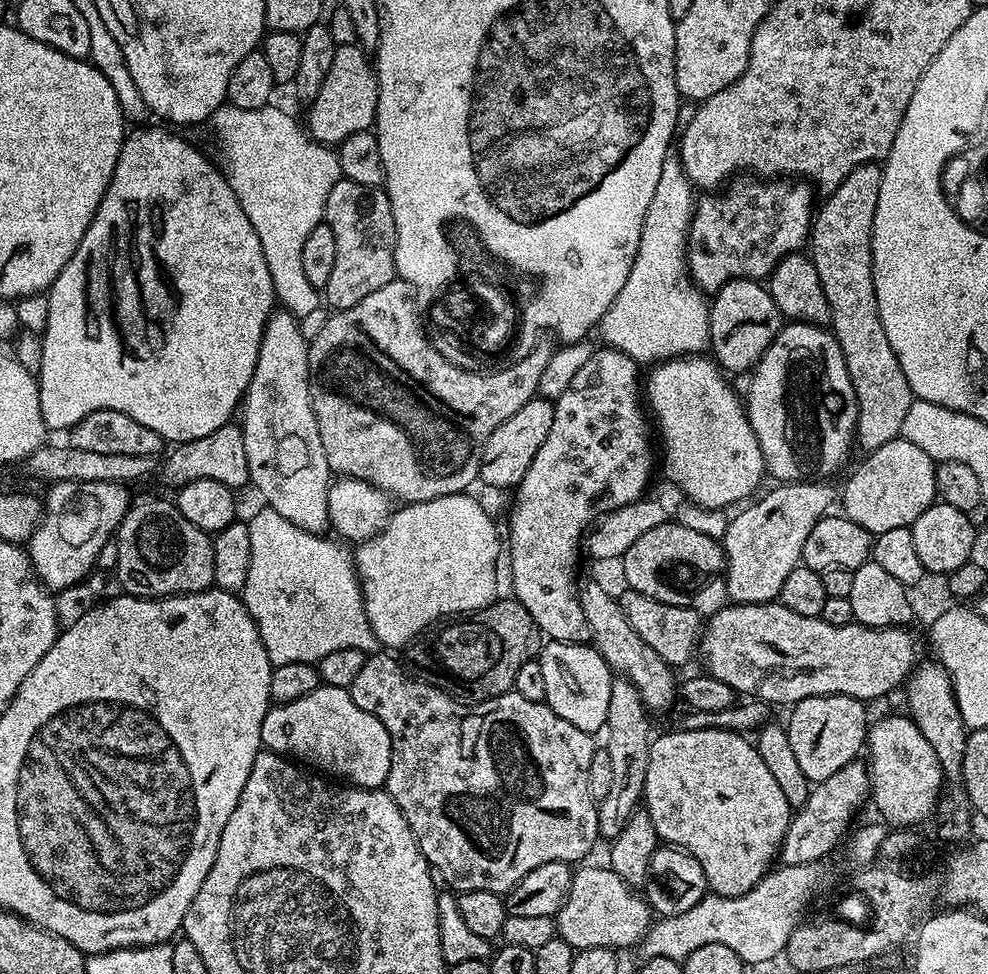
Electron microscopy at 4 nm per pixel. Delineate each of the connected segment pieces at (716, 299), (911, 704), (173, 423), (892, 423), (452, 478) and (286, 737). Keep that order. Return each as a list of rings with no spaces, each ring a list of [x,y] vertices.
[[[731,280],[711,297],[710,352],[725,373],[744,371],[747,373],[755,369],[770,342],[774,342],[774,338],[780,333],[781,327],[782,317],[778,306],[761,281]]]
[[[921,663],[915,669],[915,678],[907,681],[906,712],[918,726],[918,730],[922,730],[922,738],[926,738],[926,742],[930,742],[930,746],[934,746],[934,754],[938,754],[938,762],[944,768],[945,777],[949,781],[956,782],[960,780],[962,758],[966,750],[969,729],[965,727],[962,714],[959,712],[959,704],[956,701],[950,673],[942,663],[933,663]]]
[[[140,128],[137,132],[129,131],[125,135],[124,145],[118,154],[118,162],[116,163],[116,169],[112,175],[110,186],[106,190],[106,194],[102,198],[98,210],[94,214],[94,218],[90,222],[90,226],[86,230],[86,234],[82,238],[78,250],[74,250],[70,262],[66,262],[66,266],[62,266],[58,278],[46,293],[48,297],[48,313],[46,314],[46,326],[42,333],[41,360],[38,367],[40,409],[42,410],[45,429],[52,431],[53,428],[56,432],[62,431],[63,428],[64,431],[71,430],[82,418],[86,418],[86,414],[105,408],[106,410],[118,410],[122,414],[134,418],[139,424],[146,426],[150,430],[154,430],[165,442],[183,442],[193,440],[194,438],[206,438],[210,434],[214,434],[214,430],[218,430],[223,424],[227,424],[233,419],[232,411],[235,408],[237,411],[241,407],[245,392],[248,389],[248,383],[250,383],[251,376],[254,374],[255,362],[258,360],[259,346],[263,342],[264,328],[267,326],[269,317],[272,316],[274,309],[277,307],[278,301],[276,291],[274,290],[274,282],[270,278],[270,270],[266,266],[266,254],[262,254],[262,242],[258,242],[258,234],[254,230],[254,226],[250,226],[250,218],[246,218],[246,210],[242,210],[242,206],[230,186],[227,175],[217,165],[216,168],[194,145],[187,144],[182,137],[175,136],[174,133],[167,132],[164,128]]]
[[[879,163],[859,164],[848,177],[832,192],[827,193],[824,205],[819,205],[812,222],[810,233],[810,258],[818,270],[818,278],[822,278],[822,290],[826,294],[826,302],[832,311],[830,331],[840,344],[842,354],[846,358],[846,370],[850,374],[850,382],[854,386],[856,405],[858,406],[858,444],[864,447],[865,453],[886,446],[886,442],[897,439],[902,430],[902,422],[906,422],[906,410],[910,410],[914,399],[910,382],[906,382],[906,374],[902,374],[902,366],[898,366],[898,358],[886,339],[886,330],[882,330],[882,318],[878,314],[878,302],[874,294],[874,278],[872,277],[872,227],[874,214],[878,206],[878,190],[882,186],[882,168]]]
[[[402,279],[391,280],[382,286],[382,290],[374,290],[374,294],[366,294],[362,302],[358,302],[349,308],[333,311],[328,321],[319,330],[316,337],[310,340],[309,350],[309,394],[312,396],[313,412],[318,422],[318,430],[322,434],[322,446],[326,450],[326,462],[329,473],[337,477],[352,477],[362,482],[372,484],[378,491],[382,491],[389,498],[397,496],[400,502],[409,504],[421,504],[434,498],[443,496],[459,496],[467,493],[473,483],[477,483],[480,474],[480,453],[484,450],[484,444],[526,402],[530,402],[537,395],[538,382],[542,380],[542,372],[546,370],[546,364],[550,362],[554,348],[551,343],[541,342],[532,345],[528,349],[526,358],[522,358],[517,364],[509,364],[507,368],[499,370],[465,370],[452,364],[429,342],[424,331],[422,317],[416,307],[414,293],[410,285]]]
[[[321,686],[306,694],[306,698],[298,698],[298,702],[269,707],[262,722],[260,742],[269,752],[279,752],[305,765],[313,764],[308,766],[349,785],[383,789],[392,761],[392,739],[390,734],[384,736],[385,730],[386,726],[374,714],[354,702],[346,688]]]

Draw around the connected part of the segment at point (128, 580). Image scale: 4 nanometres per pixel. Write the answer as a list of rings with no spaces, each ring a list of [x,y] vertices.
[[[171,499],[133,503],[114,539],[118,546],[114,571],[121,589],[129,596],[184,596],[187,592],[204,592],[214,585],[212,536],[186,522]]]

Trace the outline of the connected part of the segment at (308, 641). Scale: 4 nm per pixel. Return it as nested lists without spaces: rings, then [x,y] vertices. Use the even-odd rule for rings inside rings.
[[[260,506],[260,509],[252,517],[247,517],[246,523],[250,530],[250,574],[246,574],[246,586],[242,593],[242,599],[248,608],[248,613],[254,618],[260,641],[262,646],[266,646],[266,654],[270,658],[272,665],[286,666],[286,662],[306,662],[311,664],[324,660],[326,654],[330,654],[334,650],[346,650],[347,648],[362,650],[365,654],[375,654],[381,651],[380,640],[374,634],[374,630],[366,618],[364,594],[360,591],[360,581],[356,574],[356,565],[351,551],[347,552],[342,545],[335,544],[332,540],[327,540],[327,535],[307,532],[302,530],[302,526],[294,526],[294,522],[289,522],[287,518],[282,518],[282,514],[278,514],[278,510],[267,506]]]

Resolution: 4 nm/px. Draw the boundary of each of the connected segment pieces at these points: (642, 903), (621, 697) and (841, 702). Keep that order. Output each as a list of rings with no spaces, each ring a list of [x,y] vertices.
[[[577,867],[573,871],[572,885],[568,891],[568,896],[554,917],[559,939],[566,941],[574,949],[610,948],[621,950],[620,948],[628,948],[631,944],[639,945],[647,936],[649,927],[653,923],[654,913],[648,907],[647,899],[629,888],[626,882],[622,882],[622,878],[618,878],[618,874],[614,874],[611,867],[603,867]]]
[[[617,675],[610,686],[610,710],[606,725],[606,733],[608,732],[606,750],[614,766],[614,779],[610,782],[606,798],[598,802],[596,810],[601,837],[615,838],[628,825],[628,819],[641,803],[646,782],[646,766],[650,762],[650,737],[653,735],[648,719],[650,713],[644,707],[634,682],[630,682],[626,676]]]
[[[842,694],[811,696],[791,705],[789,712],[792,713],[786,719],[790,747],[809,782],[819,782],[830,778],[830,774],[838,774],[842,766],[861,755],[870,727],[868,712],[864,708],[867,708],[865,701]]]

